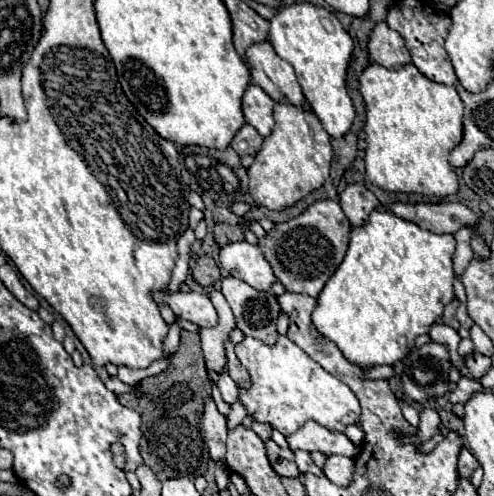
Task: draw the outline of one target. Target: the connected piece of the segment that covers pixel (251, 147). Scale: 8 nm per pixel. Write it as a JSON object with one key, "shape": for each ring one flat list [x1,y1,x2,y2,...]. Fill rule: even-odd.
{"shape":[[244,124,244,126,238,130,238,134,232,138,230,146,236,150,238,156,246,156,246,154,252,154,252,156,254,156,254,154,260,150,262,140,264,140,264,138,262,138,250,124]]}

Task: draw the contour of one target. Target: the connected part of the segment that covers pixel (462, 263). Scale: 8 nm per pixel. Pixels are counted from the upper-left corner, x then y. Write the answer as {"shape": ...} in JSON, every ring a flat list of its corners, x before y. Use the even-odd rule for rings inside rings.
{"shape":[[464,226,454,234,454,238,456,238,456,252,454,252,454,272,456,272,456,276,460,276,466,270,466,266,470,264,470,260,474,256,472,248,470,248,470,236,472,236,474,228,476,226]]}

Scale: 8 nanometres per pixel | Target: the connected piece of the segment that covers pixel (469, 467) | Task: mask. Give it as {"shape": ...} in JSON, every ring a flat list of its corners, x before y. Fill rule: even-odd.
{"shape":[[464,448,460,452,460,458,458,458,458,474,460,474,460,478,470,478,476,468,478,468,478,460,470,454,468,448]]}

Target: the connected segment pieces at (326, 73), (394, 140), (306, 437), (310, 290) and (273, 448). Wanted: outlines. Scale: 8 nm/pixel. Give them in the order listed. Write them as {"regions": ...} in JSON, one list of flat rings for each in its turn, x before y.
{"regions":[[[308,2,286,6,270,20,270,42,276,54,294,66,304,98,320,118,324,130,334,138,344,136,356,116,344,82,354,42,334,12]],[[372,62,362,70,358,82,366,102,364,162,370,182,388,192,454,194,458,190,458,176,448,164,448,154,462,138,464,112,456,88,428,80,414,64,390,70]],[[306,422,298,432,290,434,286,440,292,450,320,450,326,456,340,454,352,458,360,452,360,448,354,446,342,432,330,432,318,422]],[[318,200,296,218,276,224,264,238,258,238,258,248,268,260,274,276,288,292,308,294,318,298,328,278,340,266,350,236,350,222,336,200]],[[268,440,266,452,268,452,268,460,272,464,272,470,278,476,282,476,282,478,298,478,300,476,300,470,294,462,294,452,290,448,280,448,272,440]]]}

